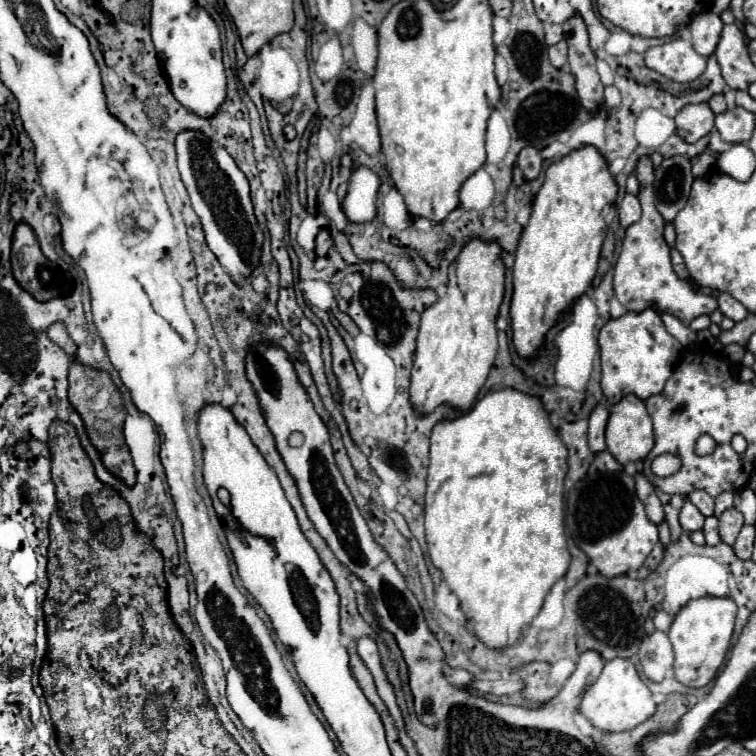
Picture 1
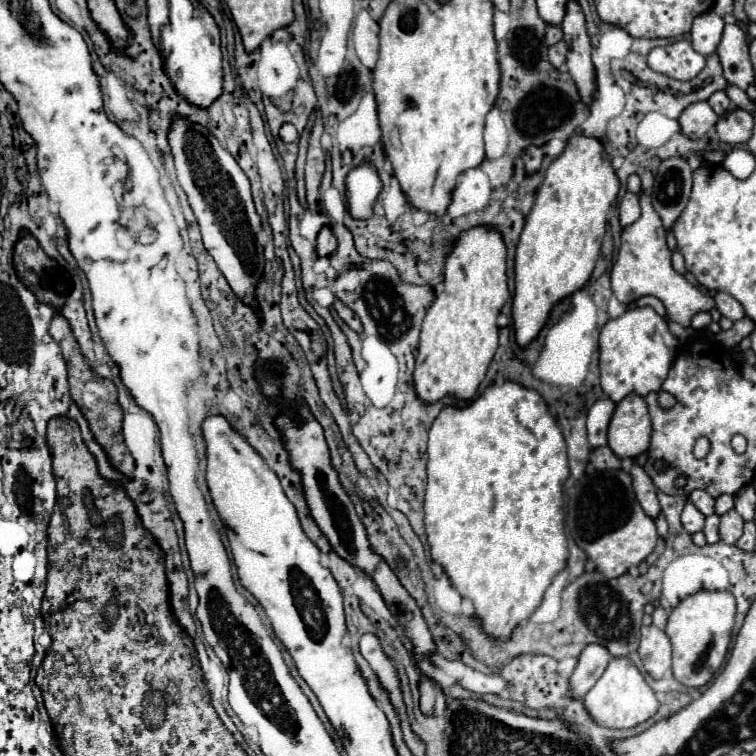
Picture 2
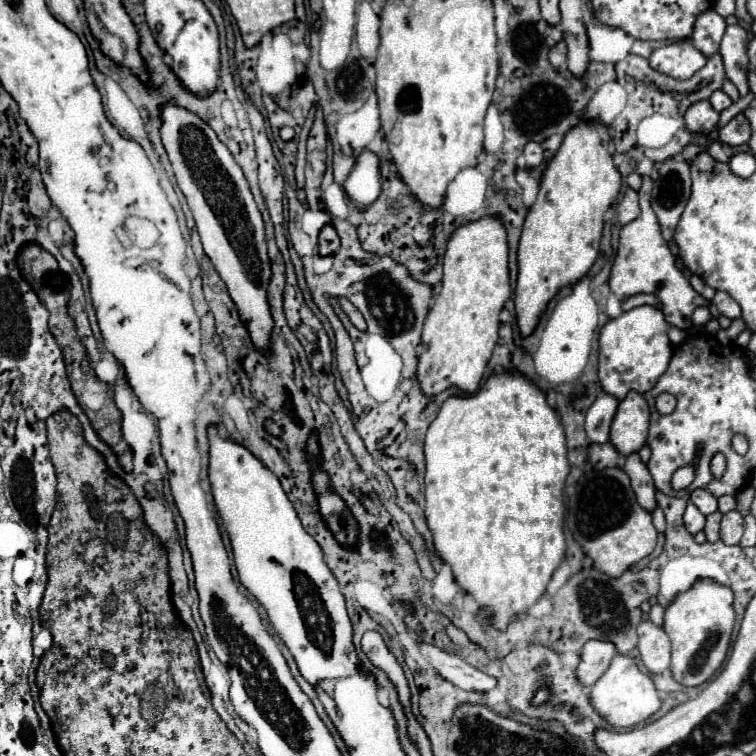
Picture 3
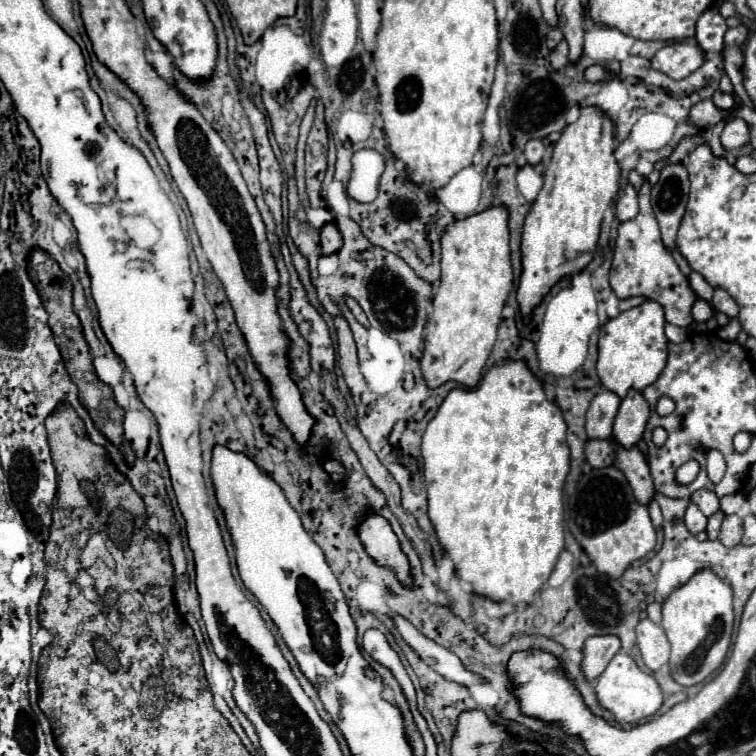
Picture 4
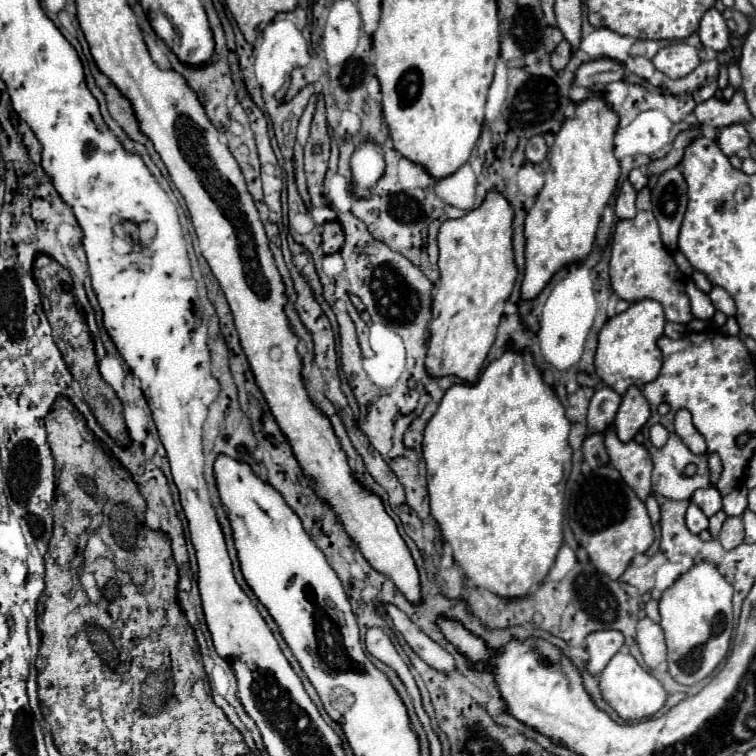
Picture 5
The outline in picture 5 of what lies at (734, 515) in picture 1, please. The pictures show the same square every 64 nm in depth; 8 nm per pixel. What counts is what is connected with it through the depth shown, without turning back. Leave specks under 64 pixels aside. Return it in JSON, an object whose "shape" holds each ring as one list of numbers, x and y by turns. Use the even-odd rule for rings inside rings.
{"shape":[[726,518,722,532,718,536,718,542,724,546,724,550,732,550,744,542,744,524,742,518]]}

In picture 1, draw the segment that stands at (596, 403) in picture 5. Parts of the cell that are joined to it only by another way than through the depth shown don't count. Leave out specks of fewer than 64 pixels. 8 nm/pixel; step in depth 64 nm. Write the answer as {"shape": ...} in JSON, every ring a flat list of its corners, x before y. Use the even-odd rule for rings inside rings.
{"shape":[[598,404,598,406,592,410,590,418,588,418,588,444,590,444,590,450,592,450,594,454,596,454,596,452,606,450,604,432,606,432,608,416,610,416,608,406]]}

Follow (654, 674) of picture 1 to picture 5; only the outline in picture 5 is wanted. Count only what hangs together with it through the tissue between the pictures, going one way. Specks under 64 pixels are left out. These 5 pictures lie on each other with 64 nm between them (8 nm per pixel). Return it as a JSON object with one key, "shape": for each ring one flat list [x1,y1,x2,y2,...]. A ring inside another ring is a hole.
{"shape":[[642,618,638,622,638,636,636,636,638,648,644,656,644,662,648,668,656,668,666,660,666,642,664,632,660,624,652,622,650,618]]}

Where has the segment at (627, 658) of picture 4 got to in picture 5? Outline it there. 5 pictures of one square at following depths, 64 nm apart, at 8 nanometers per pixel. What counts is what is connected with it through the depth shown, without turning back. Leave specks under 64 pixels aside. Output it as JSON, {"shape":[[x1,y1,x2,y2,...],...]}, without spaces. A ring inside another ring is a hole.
{"shape":[[618,652,608,666,600,674,600,690,604,700,618,712,620,718,624,720,640,720,654,716,666,702,668,692,664,690,662,682,656,680,650,672,646,672,632,654,628,652]]}

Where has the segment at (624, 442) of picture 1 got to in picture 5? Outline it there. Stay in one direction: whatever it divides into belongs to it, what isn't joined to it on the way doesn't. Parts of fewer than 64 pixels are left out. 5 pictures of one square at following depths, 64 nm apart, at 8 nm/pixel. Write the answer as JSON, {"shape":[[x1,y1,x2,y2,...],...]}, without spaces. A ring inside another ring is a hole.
{"shape":[[636,386,628,388,628,392,622,396,622,404,614,418,618,438,622,442,632,440,634,434,646,424,648,418,650,418,650,404,644,398,642,390]]}

